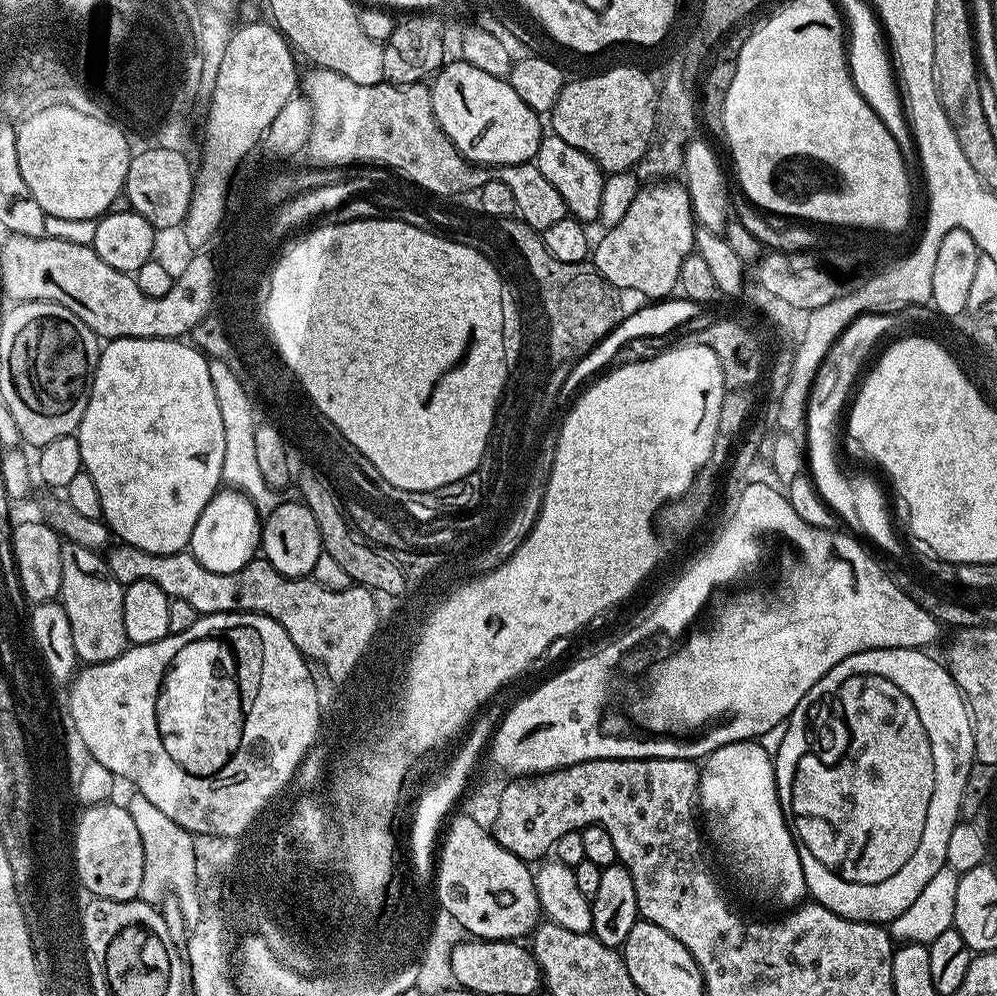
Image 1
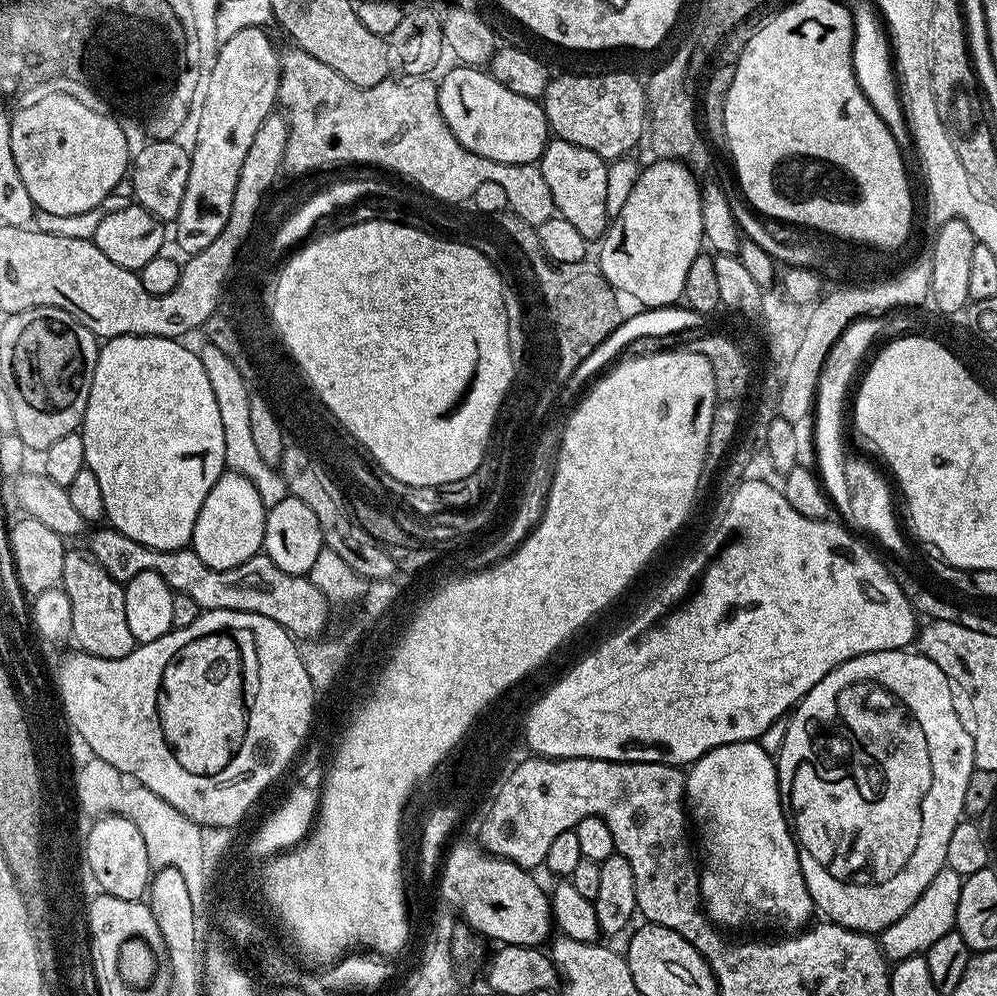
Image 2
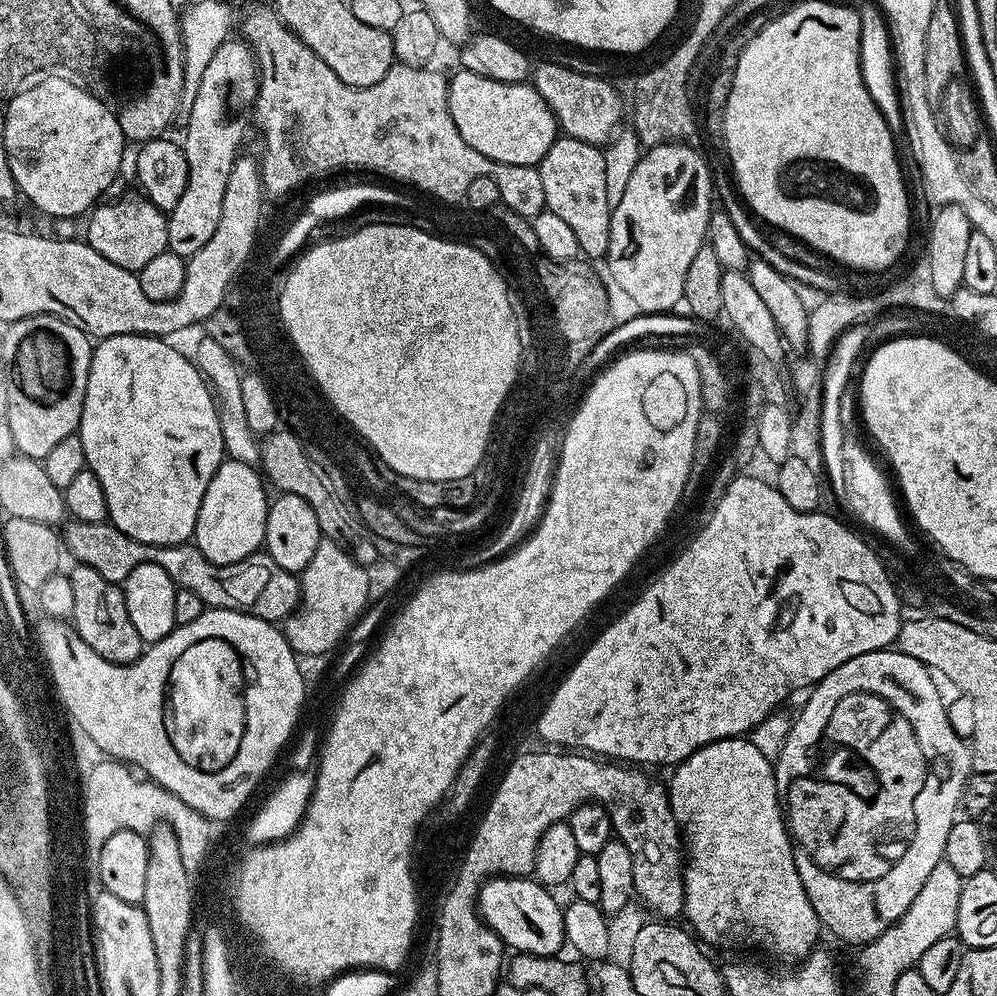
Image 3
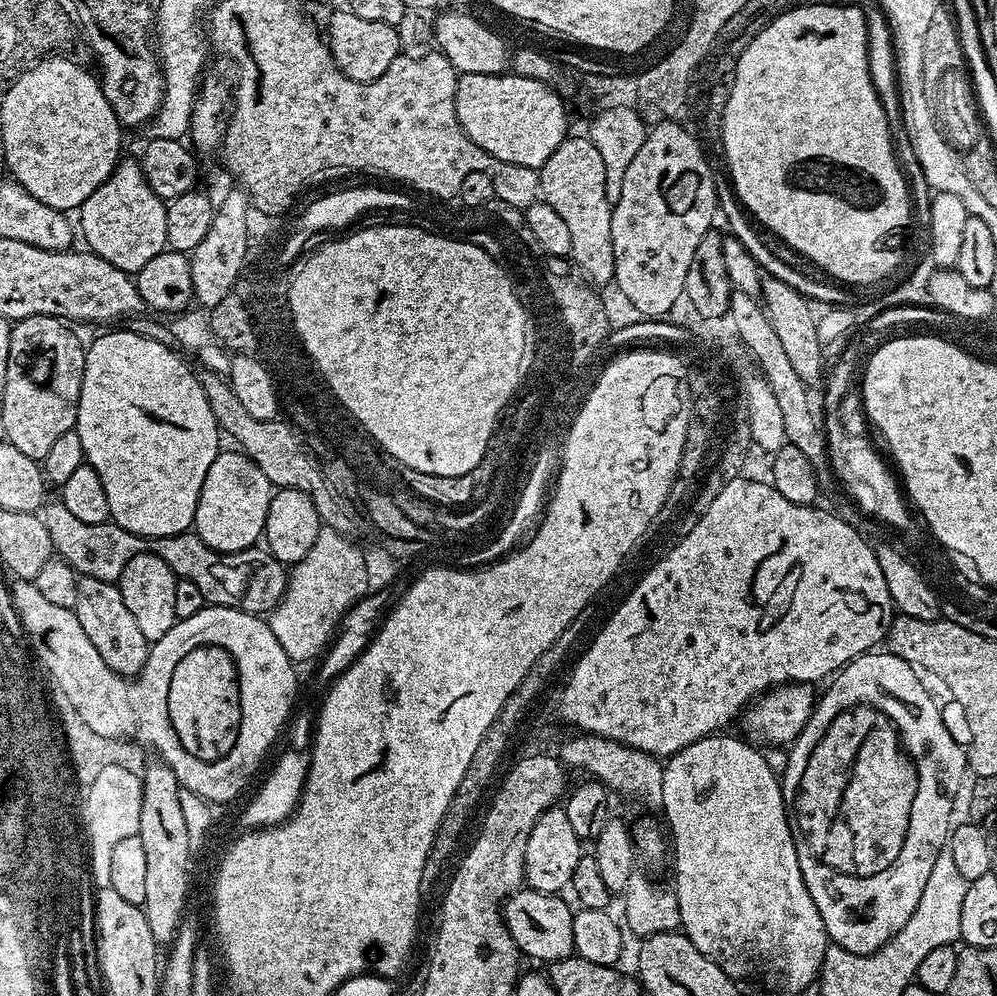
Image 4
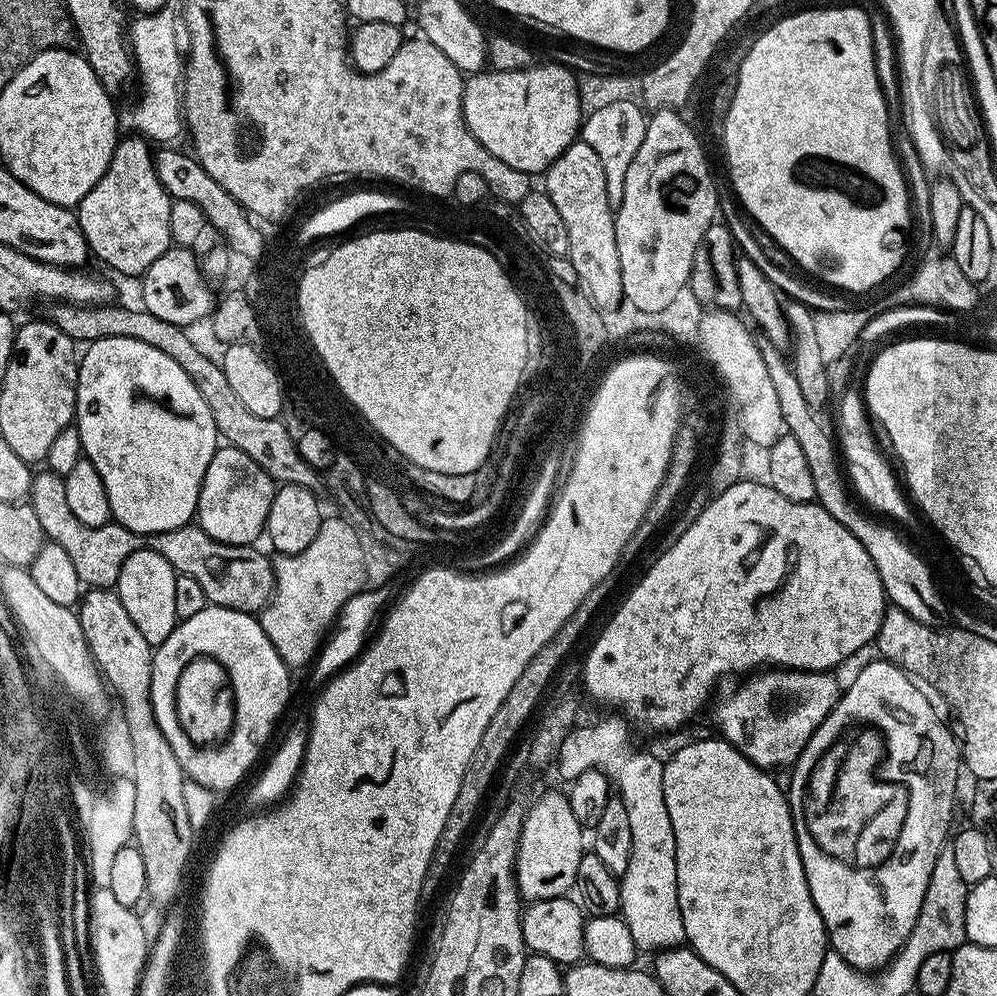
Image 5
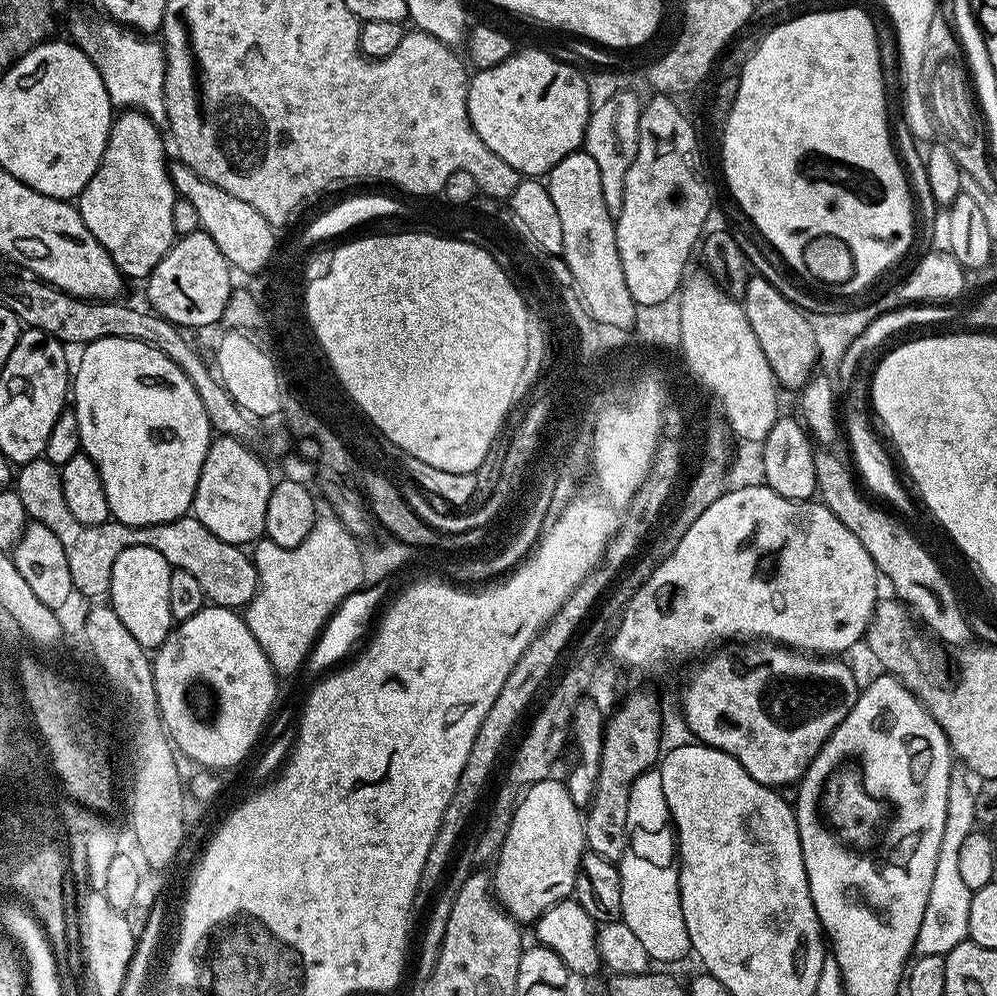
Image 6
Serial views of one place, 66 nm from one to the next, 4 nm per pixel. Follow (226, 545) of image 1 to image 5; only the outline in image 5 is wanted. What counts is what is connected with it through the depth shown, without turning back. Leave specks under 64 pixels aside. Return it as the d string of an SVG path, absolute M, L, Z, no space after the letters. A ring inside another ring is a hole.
M231 446L217 447L210 466L206 466L196 503L200 528L223 544L255 545L265 531L273 491L274 482L250 454Z

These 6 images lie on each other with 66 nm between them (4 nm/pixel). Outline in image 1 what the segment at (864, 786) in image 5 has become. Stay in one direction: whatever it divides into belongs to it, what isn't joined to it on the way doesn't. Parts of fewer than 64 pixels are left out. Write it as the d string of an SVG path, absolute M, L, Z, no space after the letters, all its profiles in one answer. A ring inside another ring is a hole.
M875 648L838 662L838 666L834 666L834 670L824 675L806 693L802 702L798 702L786 721L780 749L774 752L776 792L780 796L780 805L784 807L785 817L797 843L796 849L802 862L808 896L826 910L847 920L888 926L906 910L910 910L914 898L918 898L918 894L926 890L926 882L930 882L930 878L934 878L938 870L945 868L946 842L950 842L950 833L961 819L962 786L966 786L966 774L970 774L976 755L972 718L964 694L947 667L941 661L939 664L934 657L927 656L928 654L918 648Z

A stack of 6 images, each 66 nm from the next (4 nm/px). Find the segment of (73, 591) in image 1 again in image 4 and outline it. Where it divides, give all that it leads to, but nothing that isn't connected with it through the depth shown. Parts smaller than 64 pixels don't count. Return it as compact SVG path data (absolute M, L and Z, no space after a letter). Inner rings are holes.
M80 576L74 611L78 622L82 622L82 630L86 630L86 638L94 642L94 650L102 654L102 662L106 662L106 666L110 666L110 670L114 670L116 675L135 678L144 669L148 661L150 642L142 634L134 614L130 614L116 584Z

